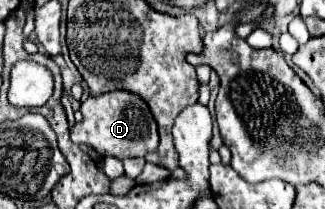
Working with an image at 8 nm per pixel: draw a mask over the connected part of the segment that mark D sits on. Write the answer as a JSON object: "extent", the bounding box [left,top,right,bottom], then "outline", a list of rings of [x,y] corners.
{"extent":[70,90,158,160],"outline":[[[114,90],[100,96],[90,96],[80,106],[84,120],[70,128],[70,138],[76,144],[90,144],[100,156],[114,156],[118,160],[144,158],[148,152],[158,150],[156,120],[150,116],[148,104],[130,92]]]}

